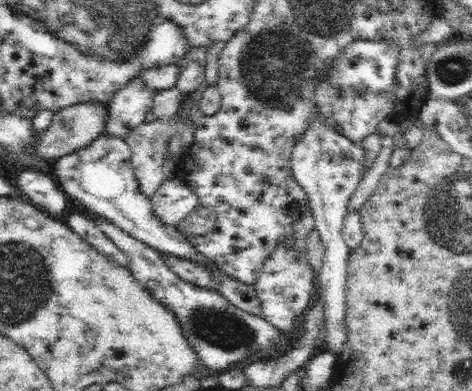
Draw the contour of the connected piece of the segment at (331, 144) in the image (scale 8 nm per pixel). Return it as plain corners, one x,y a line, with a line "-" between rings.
320,119
312,121
302,134
302,138
293,146
291,156
291,174
303,188
315,220
316,231
320,233
325,255
322,268
317,272
319,296
323,302
325,314
324,335
328,352
338,358
348,341
346,325
346,280
349,254
352,252
343,239
344,217
351,194
361,181
360,172
364,160
364,149
353,144
348,138
336,132
334,126
327,126

